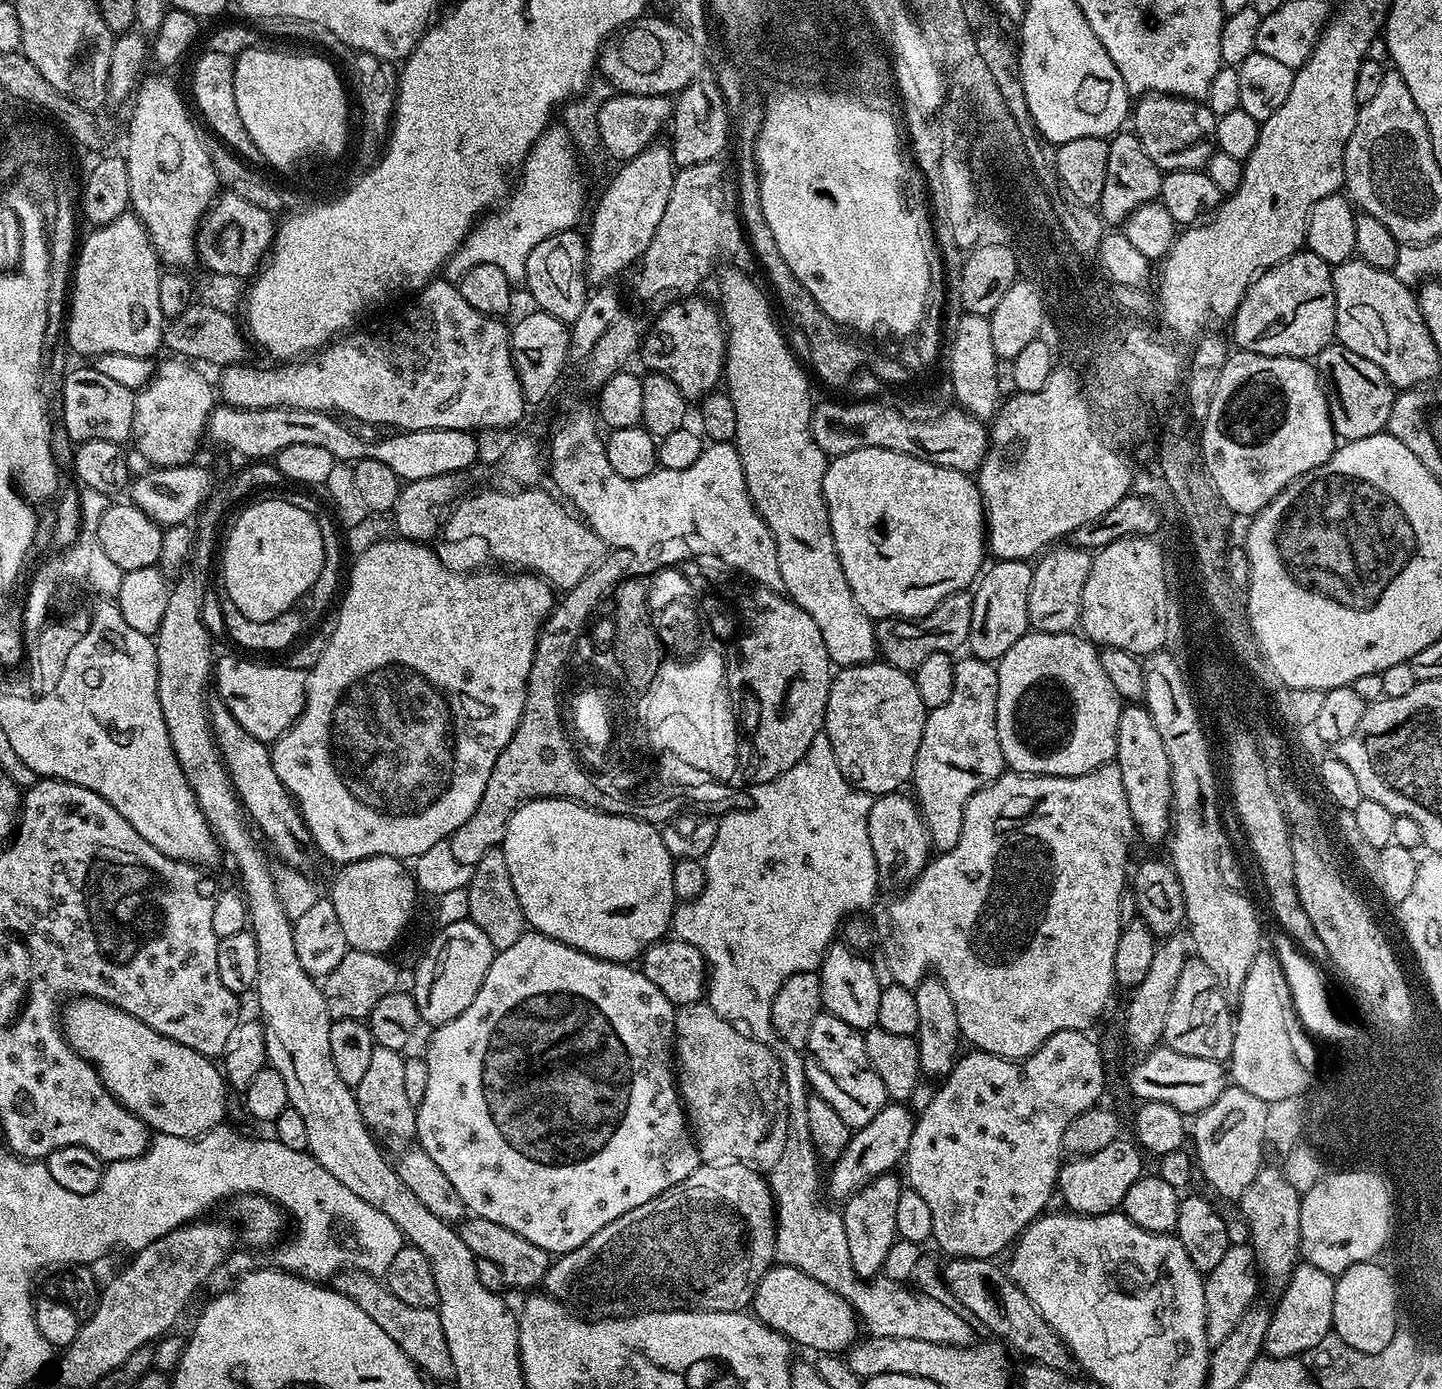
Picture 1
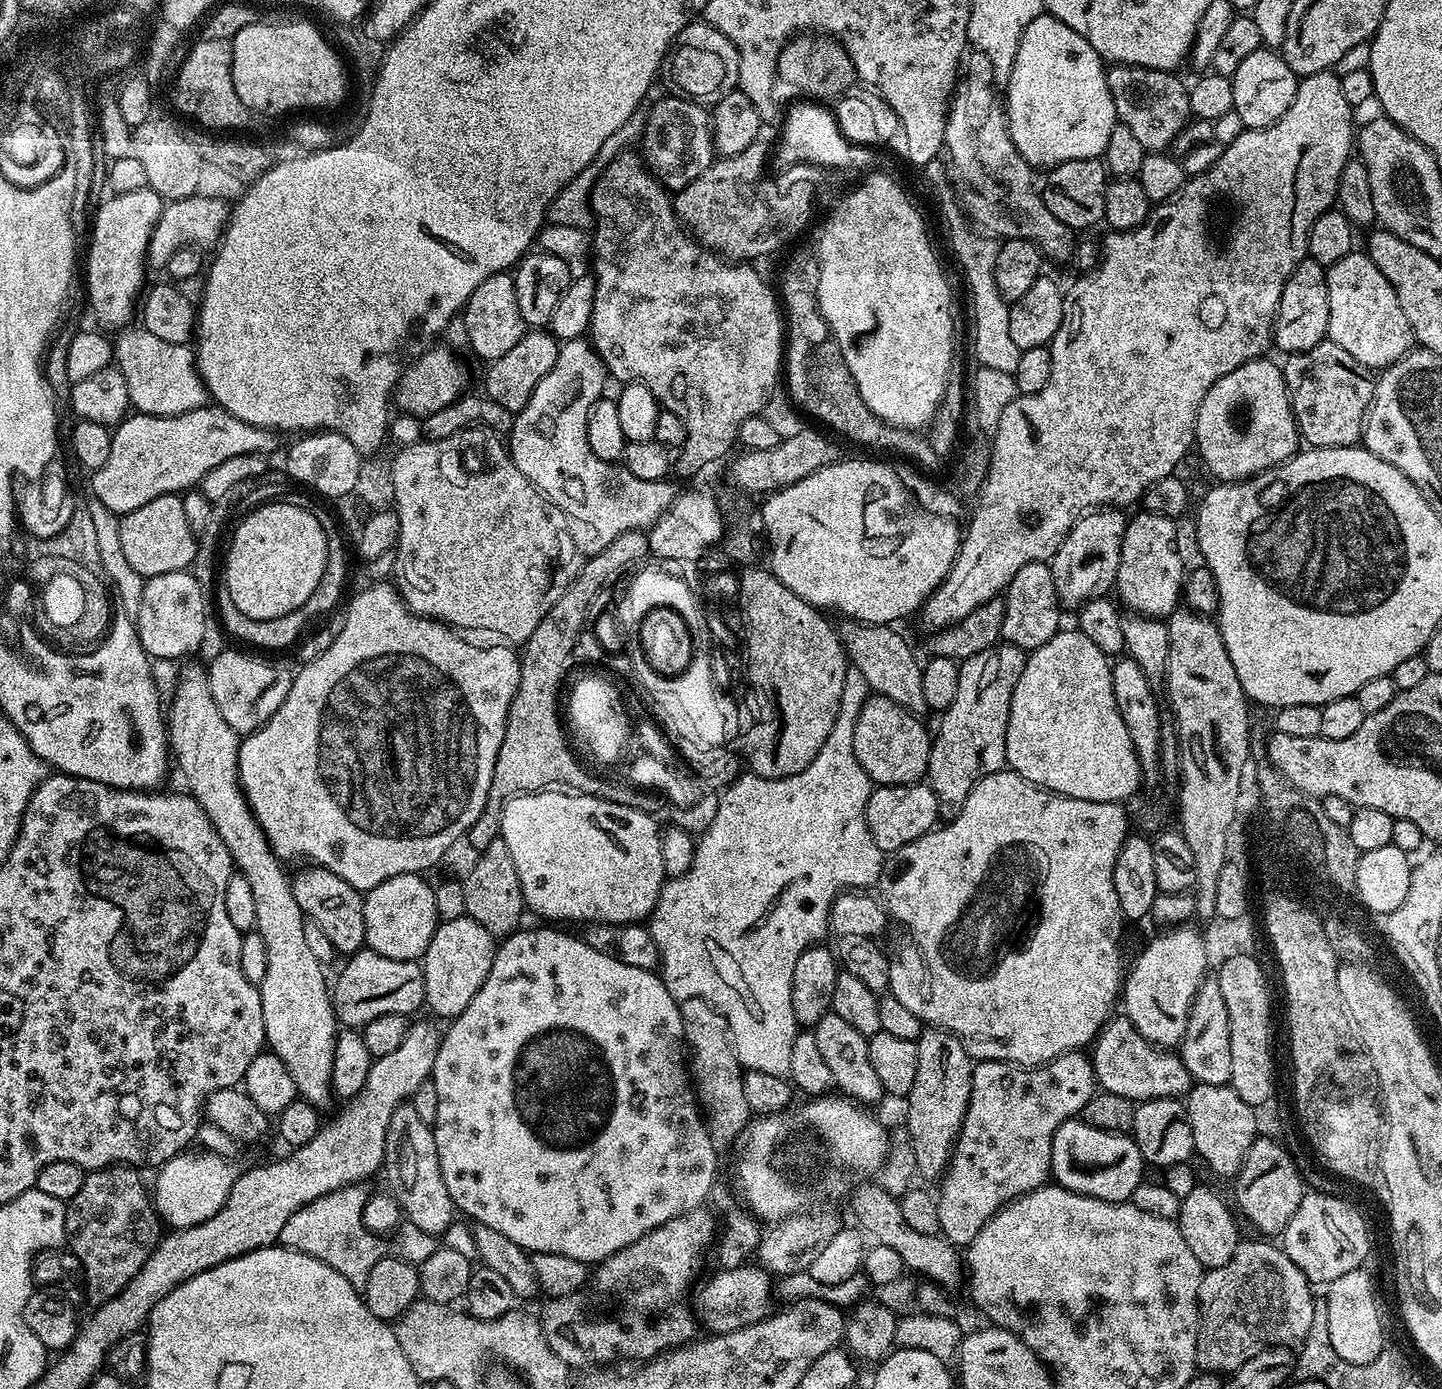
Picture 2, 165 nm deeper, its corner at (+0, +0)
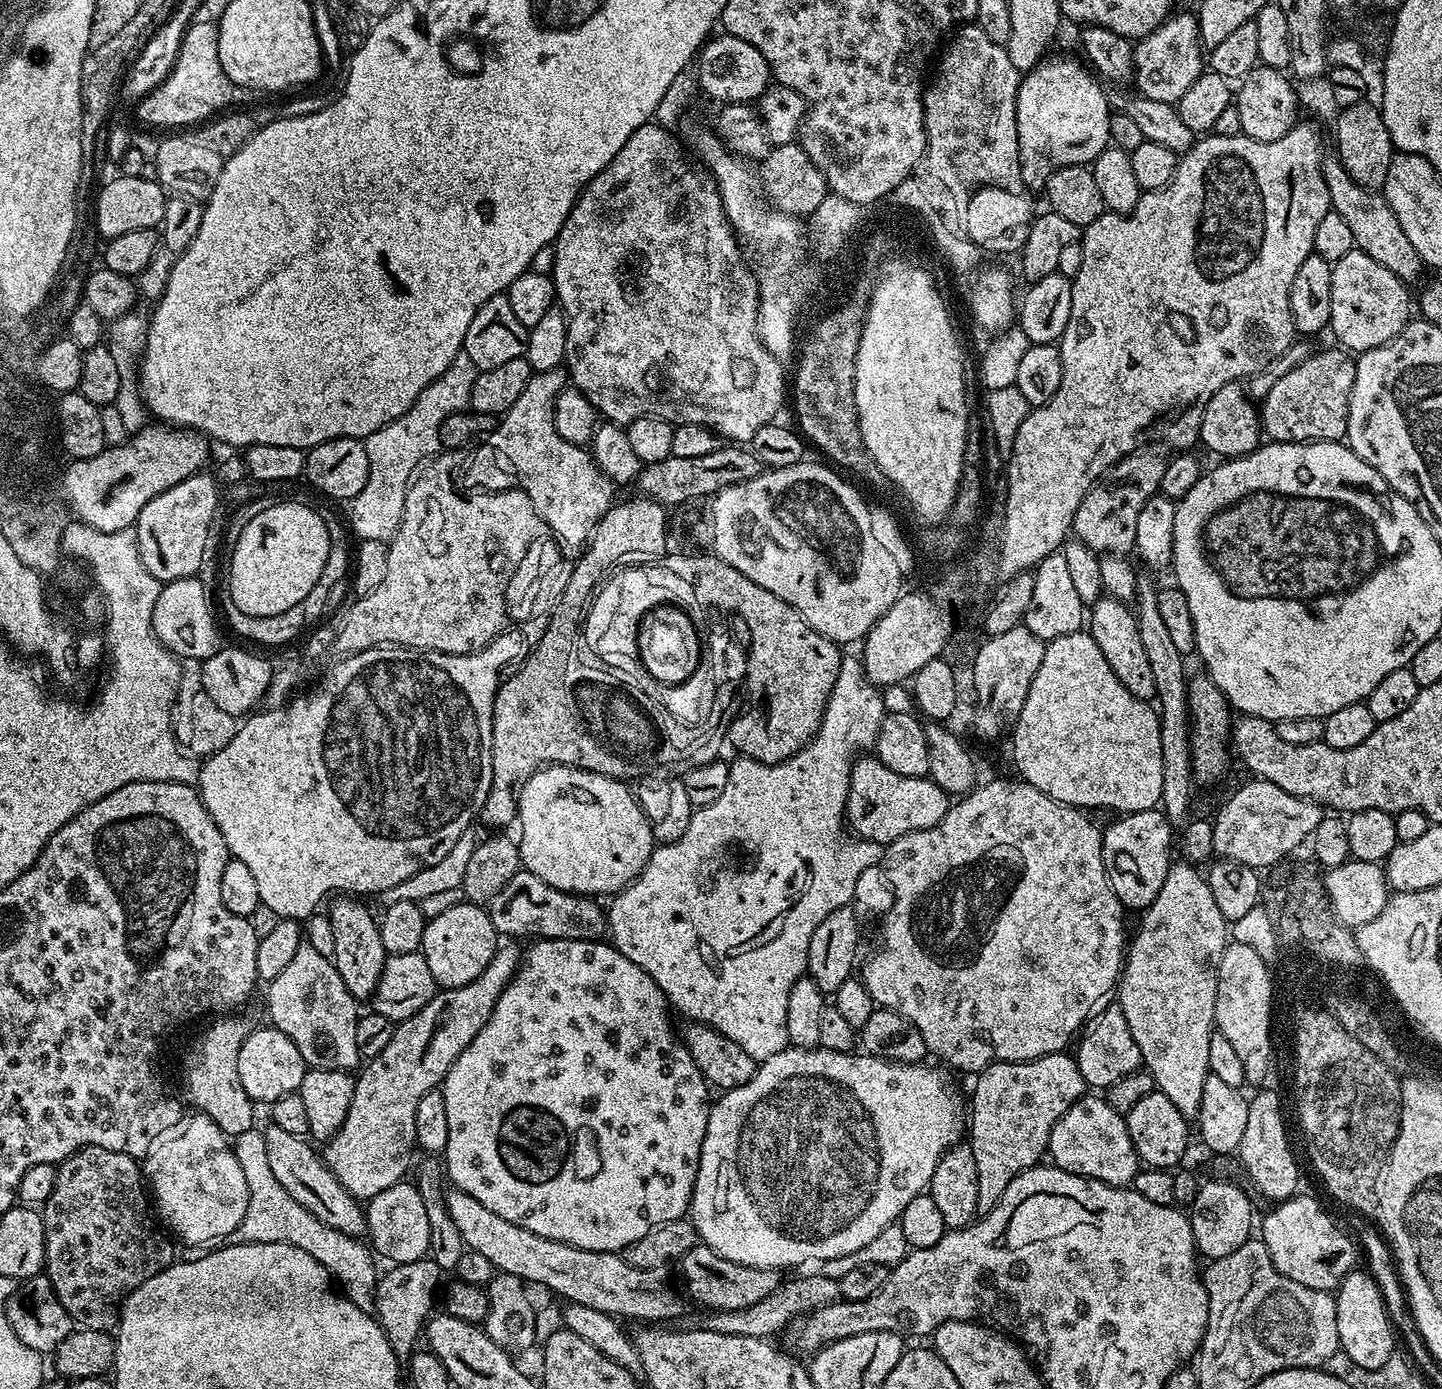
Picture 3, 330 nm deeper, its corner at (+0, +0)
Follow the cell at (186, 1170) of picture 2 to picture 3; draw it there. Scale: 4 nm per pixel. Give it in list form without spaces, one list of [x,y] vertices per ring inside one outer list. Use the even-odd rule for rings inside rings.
[[[197,1112],[190,1114],[183,1115],[174,1126],[162,1130],[151,1140],[142,1160],[142,1174],[159,1221],[170,1228],[169,1233],[177,1241],[180,1239],[188,1246],[200,1246],[231,1233],[233,1235],[239,1229],[246,1206],[249,1205],[250,1191],[229,1137],[208,1115]]]

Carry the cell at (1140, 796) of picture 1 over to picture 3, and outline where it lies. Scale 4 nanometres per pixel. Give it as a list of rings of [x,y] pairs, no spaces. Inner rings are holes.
[[[1105,595],[1097,604],[1091,605],[1086,628],[1094,642],[1098,642],[1098,650],[1102,650],[1106,662],[1110,662],[1110,670],[1118,674],[1118,682],[1122,682],[1134,698],[1151,701],[1156,694],[1154,674],[1150,670],[1150,658],[1146,658],[1146,650],[1142,647],[1135,611],[1125,601]]]

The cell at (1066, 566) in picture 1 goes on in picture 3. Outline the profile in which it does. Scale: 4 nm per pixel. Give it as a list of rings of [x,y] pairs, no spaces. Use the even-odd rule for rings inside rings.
[[[1149,446],[1135,448],[1123,456],[1117,464],[1109,468],[1088,493],[1072,519],[1075,539],[1081,540],[1097,554],[1128,556],[1136,547],[1138,534],[1138,514],[1151,496],[1160,492],[1162,470],[1166,470],[1168,460],[1160,452]]]

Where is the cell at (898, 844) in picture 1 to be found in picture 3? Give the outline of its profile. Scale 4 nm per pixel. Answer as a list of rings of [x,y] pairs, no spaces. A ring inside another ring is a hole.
[[[864,754],[852,766],[848,801],[844,807],[846,824],[861,840],[887,846],[900,836],[933,828],[948,813],[949,793],[943,792],[928,776],[894,774],[875,755]]]

